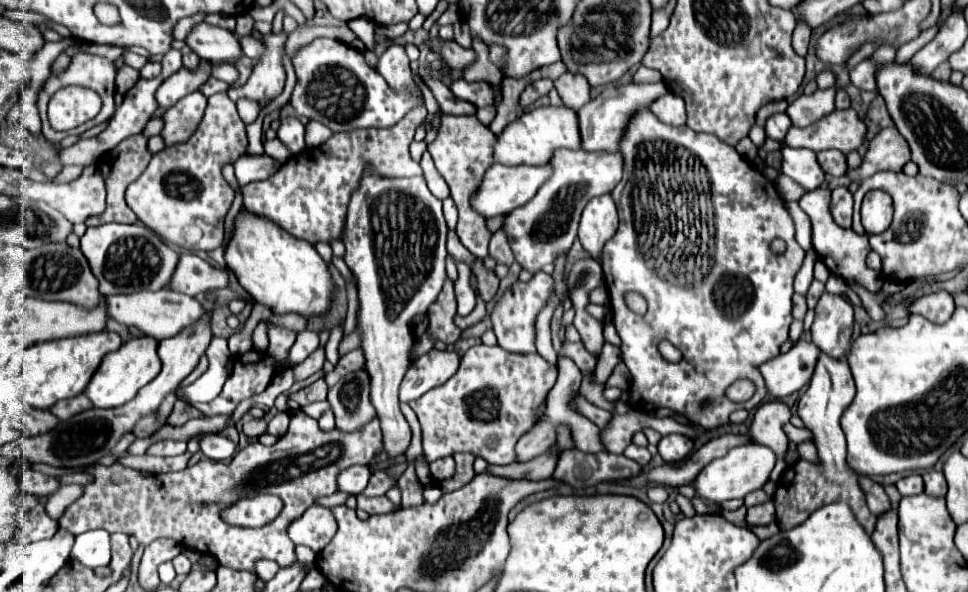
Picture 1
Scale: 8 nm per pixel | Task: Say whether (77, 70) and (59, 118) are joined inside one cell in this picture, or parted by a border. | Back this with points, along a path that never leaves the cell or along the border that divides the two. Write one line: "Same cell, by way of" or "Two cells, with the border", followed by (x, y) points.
Two cells, with the border (58, 131), (49, 126), (47, 116), (50, 99), (56, 91), (67, 86), (84, 86), (98, 93)

